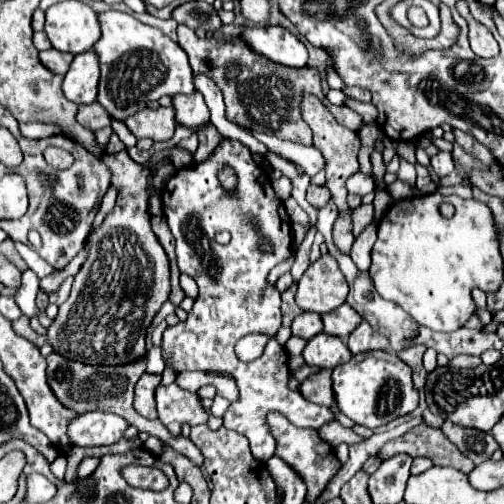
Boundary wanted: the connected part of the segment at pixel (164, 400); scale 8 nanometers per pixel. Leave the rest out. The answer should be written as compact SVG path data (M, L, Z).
M177 383L171 385L159 385L155 391L159 421L169 429L173 437L181 435L183 423L187 425L199 425L207 423L207 413L203 411L199 397L191 391L181 389Z

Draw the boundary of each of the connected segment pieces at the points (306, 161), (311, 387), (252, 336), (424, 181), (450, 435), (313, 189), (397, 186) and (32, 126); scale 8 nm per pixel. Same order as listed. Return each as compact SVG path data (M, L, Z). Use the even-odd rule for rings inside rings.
M251 131L251 133L258 141L267 145L269 149L273 149L275 153L281 153L287 159L299 163L309 177L313 177L317 171L321 171L325 167L323 155L313 145L299 145L299 143L291 143L291 141L279 141L273 135L259 133L257 131Z
M321 369L319 373L311 375L303 385L301 385L301 395L315 403L315 405L325 405L331 407L335 403L335 395L331 389L331 371Z
M249 333L245 335L243 339L237 341L235 345L235 353L241 361L249 363L249 361L255 361L257 357L261 357L265 345L269 341L269 335L263 335L263 333Z
M416 163L417 179L415 186L423 194L431 194L437 190L437 185L432 181L429 171L426 167Z
M445 421L441 425L441 431L445 433L445 437L457 445L457 449L461 453L465 453L475 465L487 461L491 457L491 453L495 449L499 449L497 441L493 439L491 433L483 433L477 429L467 429L467 427L459 427L451 421Z
M311 185L307 189L307 201L311 207L325 207L327 201L331 199L331 193L327 187L317 187L317 185Z
M395 181L395 183L391 183L387 189L389 189L393 201L401 201L401 199L407 199L407 197L413 195L413 193L411 193L411 185L407 185L407 183L403 183L403 181Z
M19 123L19 133L27 139L41 139L41 137L53 137L61 133L55 125L41 125L41 123Z

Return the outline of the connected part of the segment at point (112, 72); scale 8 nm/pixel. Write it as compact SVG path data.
M105 11L99 15L101 23L101 39L95 43L95 51L99 53L101 61L101 81L99 81L99 97L97 101L107 109L107 113L119 121L123 121L129 115L135 115L137 111L145 109L147 101L159 99L163 95L173 95L173 93L193 93L193 75L191 75L191 65L187 59L187 53L171 41L161 29L149 27L135 17L121 13L121 11Z

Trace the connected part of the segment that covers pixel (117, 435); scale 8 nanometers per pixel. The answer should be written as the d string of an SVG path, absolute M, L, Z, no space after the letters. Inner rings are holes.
M91 411L83 413L69 425L69 437L73 445L93 447L93 445L111 445L123 437L127 421L115 413Z

